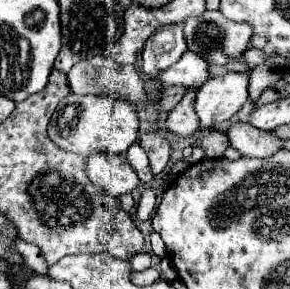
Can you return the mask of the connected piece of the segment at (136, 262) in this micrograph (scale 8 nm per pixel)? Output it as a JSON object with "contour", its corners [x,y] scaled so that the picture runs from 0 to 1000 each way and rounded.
{"contour":[[[483,875],[483,882],[462,882],[455,896],[448,896],[448,931],[455,938],[497,938],[497,931],[510,931],[517,924],[517,882],[510,875]]]}

